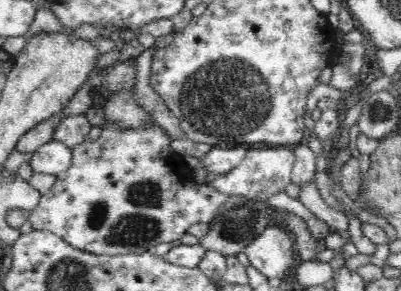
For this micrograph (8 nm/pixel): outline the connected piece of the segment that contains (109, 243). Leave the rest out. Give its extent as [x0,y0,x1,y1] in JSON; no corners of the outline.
[29,120,229,255]

